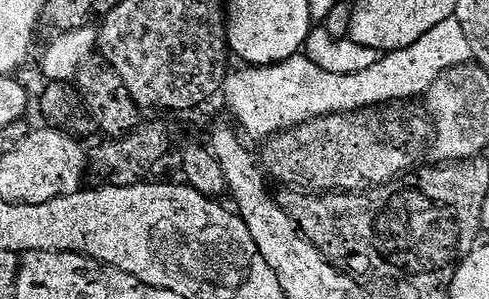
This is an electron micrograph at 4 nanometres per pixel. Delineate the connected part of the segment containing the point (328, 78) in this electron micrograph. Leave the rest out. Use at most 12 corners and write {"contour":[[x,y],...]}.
{"contour":[[451,16],[347,76],[304,57],[240,66],[221,99],[266,141],[411,101],[472,62]]}

